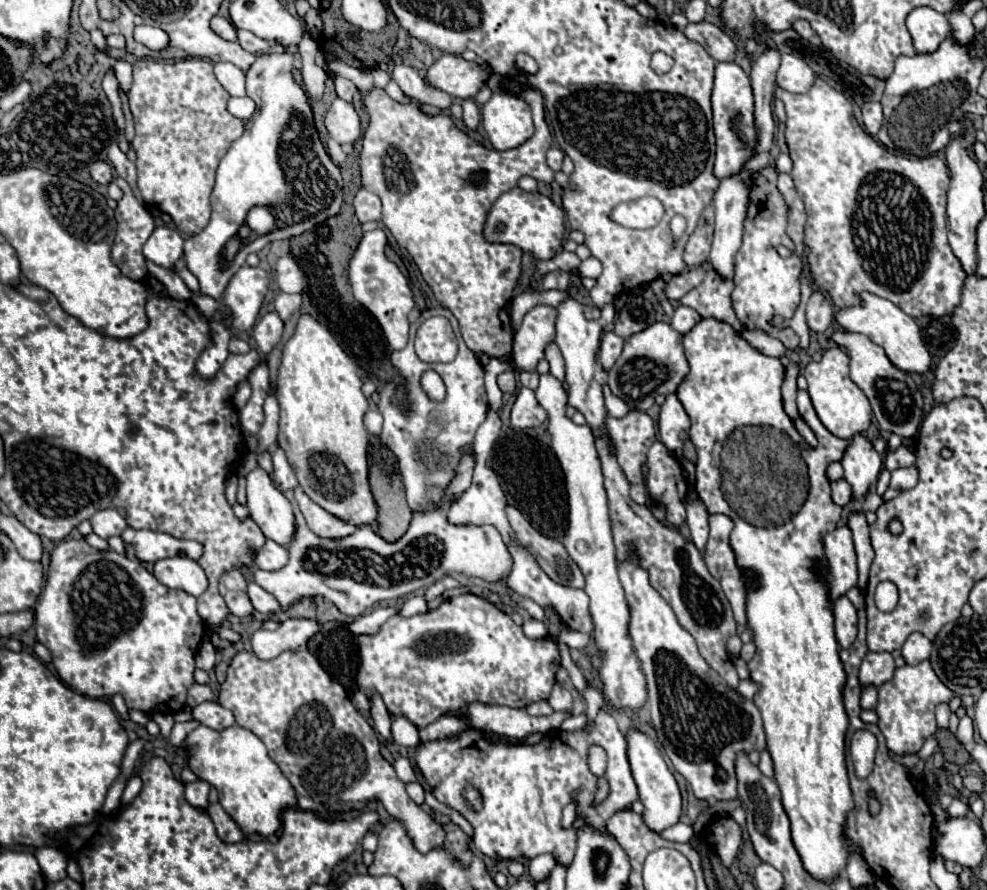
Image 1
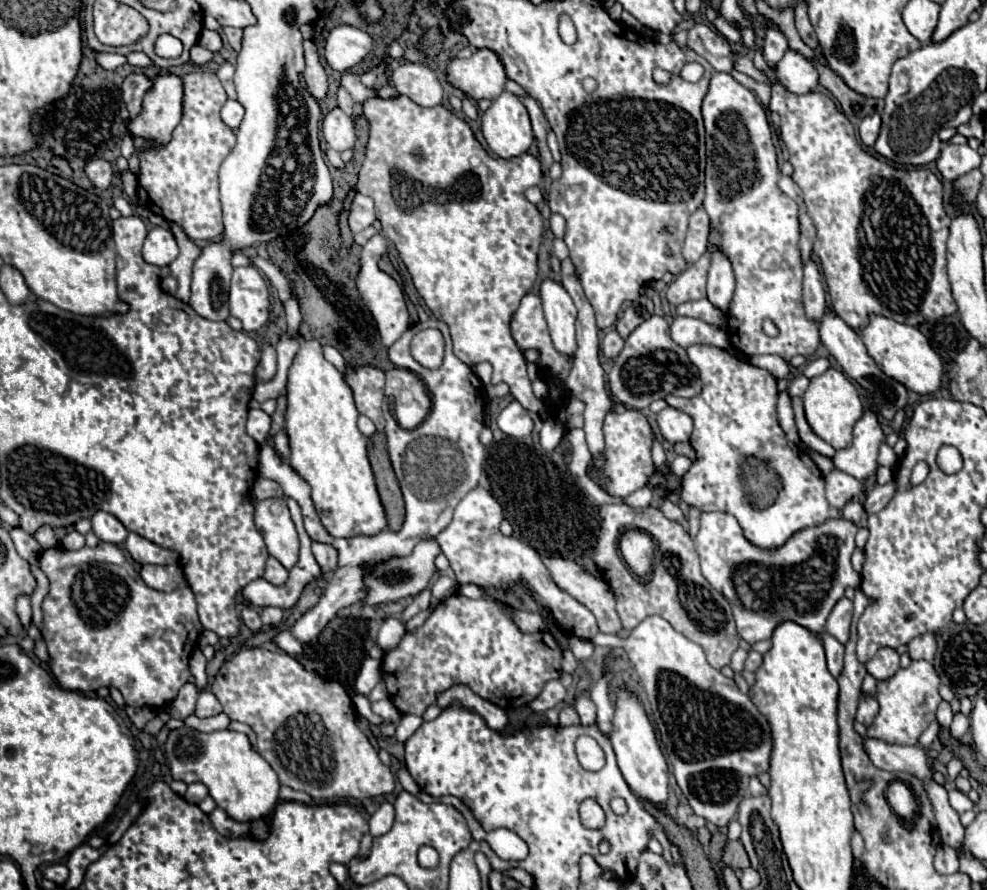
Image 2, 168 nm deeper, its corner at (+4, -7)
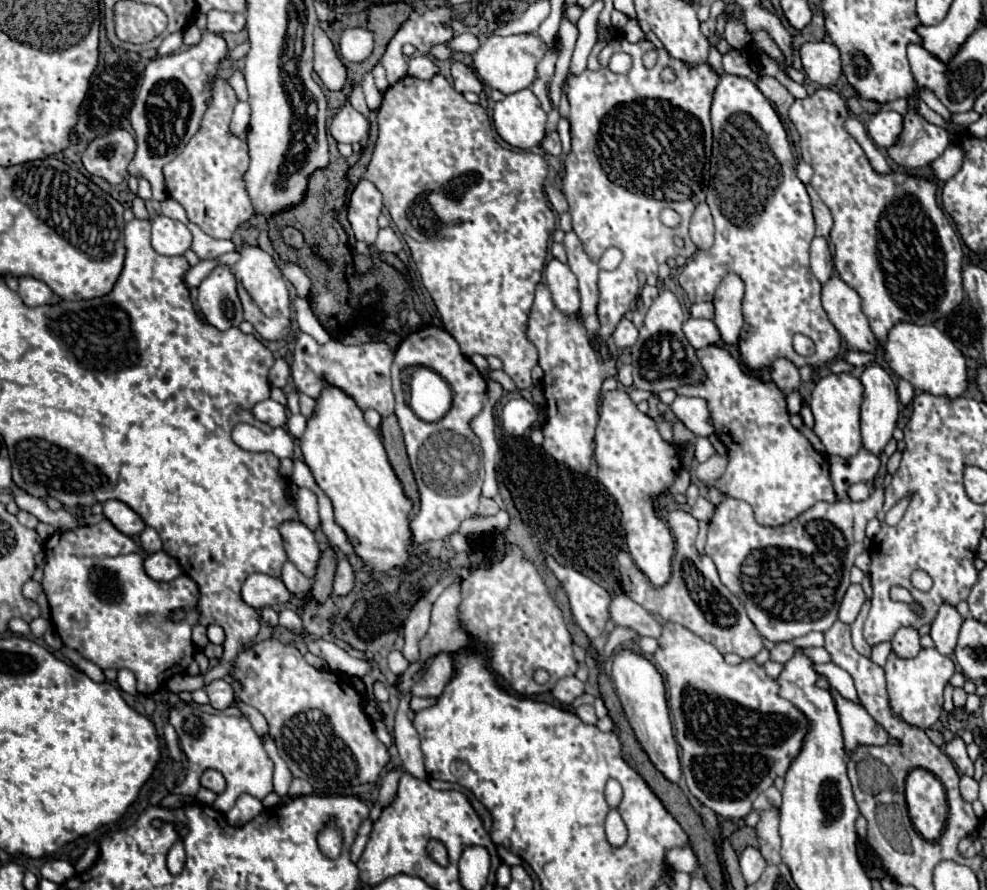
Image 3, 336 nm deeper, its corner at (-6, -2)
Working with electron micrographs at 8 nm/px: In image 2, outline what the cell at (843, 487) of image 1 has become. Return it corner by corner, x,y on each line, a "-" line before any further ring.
833,470
829,476
825,476
825,488
829,504
841,510
853,496
861,494
863,484
841,470

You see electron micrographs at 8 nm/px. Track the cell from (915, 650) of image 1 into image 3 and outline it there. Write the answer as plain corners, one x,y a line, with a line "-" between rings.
953,605
939,607
939,613
931,625
931,637
933,637
939,653
943,653
943,655
953,653
953,649
957,645
957,635
959,635
961,623
963,623
963,617
959,615
959,611

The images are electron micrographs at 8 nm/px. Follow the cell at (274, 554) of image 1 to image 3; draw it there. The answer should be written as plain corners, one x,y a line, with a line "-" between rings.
285,563
285,567
283,567
283,577
281,577
281,581
285,583
285,587
291,591
291,595
295,595
295,597
307,597
309,593
311,593
311,585
313,585
313,581
309,579
309,577
305,577
303,573
299,573
297,571
297,567
293,565
293,563

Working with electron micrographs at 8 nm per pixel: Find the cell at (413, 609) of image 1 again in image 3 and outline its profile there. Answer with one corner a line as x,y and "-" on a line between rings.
393,649
393,651
389,653
389,667
391,667
391,671
393,671
395,675
399,675
399,673
403,673
403,671
409,667
409,661
403,657
401,651

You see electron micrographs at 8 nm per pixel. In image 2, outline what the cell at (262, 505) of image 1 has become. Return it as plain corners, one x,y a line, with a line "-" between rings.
275,500
255,502
255,526
265,540
269,554
275,556
287,570
291,570
299,554
297,530
285,500
277,500
277,514
271,510
273,504

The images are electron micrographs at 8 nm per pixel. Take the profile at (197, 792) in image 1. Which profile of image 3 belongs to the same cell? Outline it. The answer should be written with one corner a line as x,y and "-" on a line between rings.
207,769
203,773
203,777
201,777
201,785
207,787
207,789
211,789
211,791
215,791
215,793
223,793
223,789
225,789
225,777
219,771
215,771
215,769

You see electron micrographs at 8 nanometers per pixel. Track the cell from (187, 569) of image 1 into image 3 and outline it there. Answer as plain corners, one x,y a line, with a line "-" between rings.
151,553
145,559
145,573
155,581
173,581
181,575
181,567
177,559
169,557
167,553

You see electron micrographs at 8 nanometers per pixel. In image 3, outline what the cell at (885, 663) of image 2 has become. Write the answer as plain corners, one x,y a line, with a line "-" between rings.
903,627
893,637
893,651
901,657
915,657
921,649
919,631
915,627

